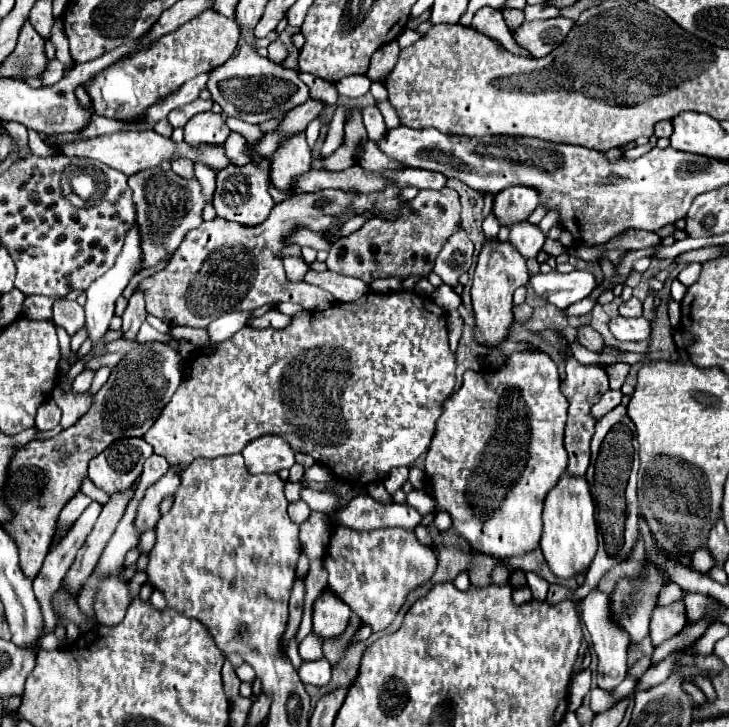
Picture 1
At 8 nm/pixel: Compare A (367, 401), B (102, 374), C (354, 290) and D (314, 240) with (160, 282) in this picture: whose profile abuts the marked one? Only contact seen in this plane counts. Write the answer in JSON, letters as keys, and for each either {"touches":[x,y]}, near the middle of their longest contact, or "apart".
{"A":{"touches":[318,310]},"B":"apart","C":{"touches":[322,289]},"D":{"touches":[299,227]}}

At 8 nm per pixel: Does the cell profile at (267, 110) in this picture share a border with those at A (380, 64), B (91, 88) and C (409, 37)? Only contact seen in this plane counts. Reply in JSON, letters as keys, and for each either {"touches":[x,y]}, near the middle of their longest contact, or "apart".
{"A":"apart","B":{"touches":[223,63]},"C":"apart"}

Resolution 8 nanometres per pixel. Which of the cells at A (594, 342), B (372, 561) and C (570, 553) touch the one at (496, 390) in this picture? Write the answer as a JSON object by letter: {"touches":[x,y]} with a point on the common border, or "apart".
{"A":"apart","B":"apart","C":{"touches":[543,507]}}

